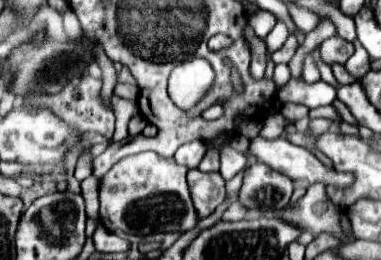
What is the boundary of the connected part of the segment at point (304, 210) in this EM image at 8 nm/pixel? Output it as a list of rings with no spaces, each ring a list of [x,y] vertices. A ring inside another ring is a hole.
[[[323,183],[311,185],[305,197],[299,199],[291,211],[285,211],[283,219],[315,235],[327,231],[335,233],[341,239],[351,239],[351,235],[343,233],[339,227],[339,207],[327,199]]]

